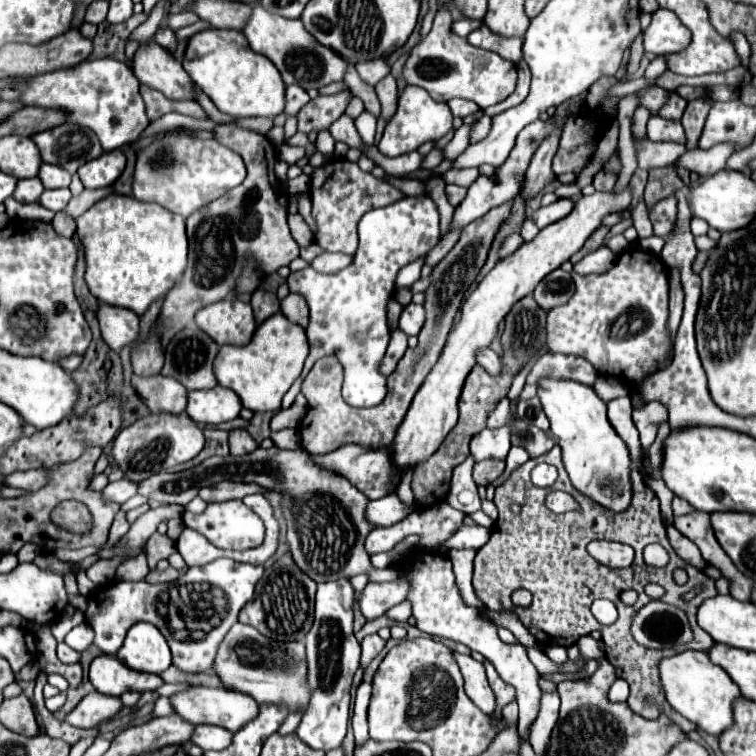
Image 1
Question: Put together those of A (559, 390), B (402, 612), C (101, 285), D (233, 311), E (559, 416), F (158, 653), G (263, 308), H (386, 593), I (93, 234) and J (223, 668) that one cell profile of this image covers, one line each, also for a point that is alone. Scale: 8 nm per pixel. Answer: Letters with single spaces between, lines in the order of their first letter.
A E
B
C I
D
F
G
H
J

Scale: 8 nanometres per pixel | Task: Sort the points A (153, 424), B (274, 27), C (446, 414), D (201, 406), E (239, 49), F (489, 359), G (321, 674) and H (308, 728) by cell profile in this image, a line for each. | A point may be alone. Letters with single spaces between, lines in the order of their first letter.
A
B
C
D
E
F
G H

